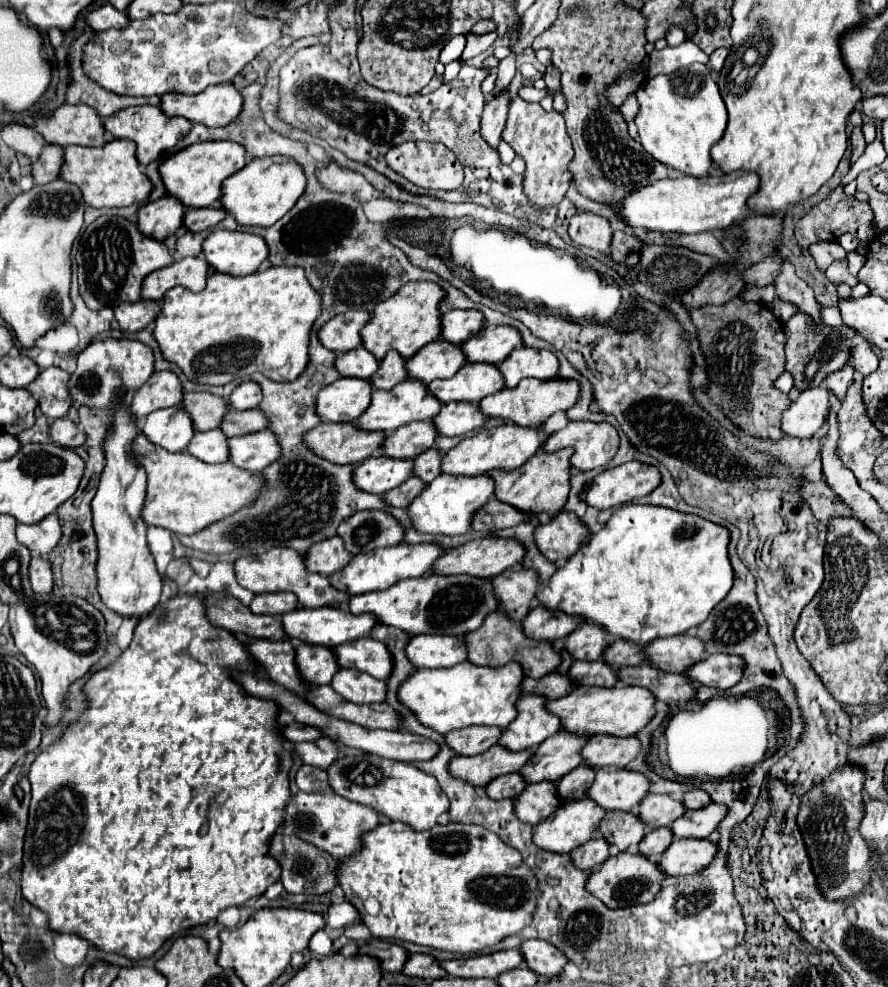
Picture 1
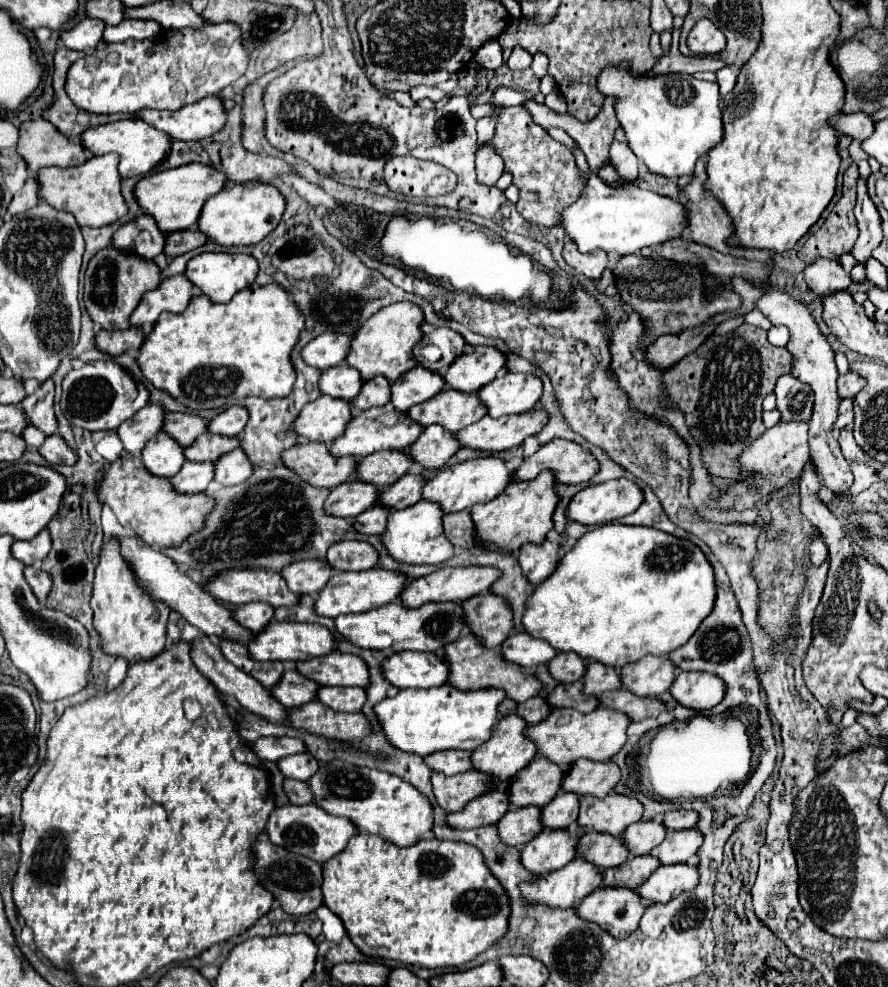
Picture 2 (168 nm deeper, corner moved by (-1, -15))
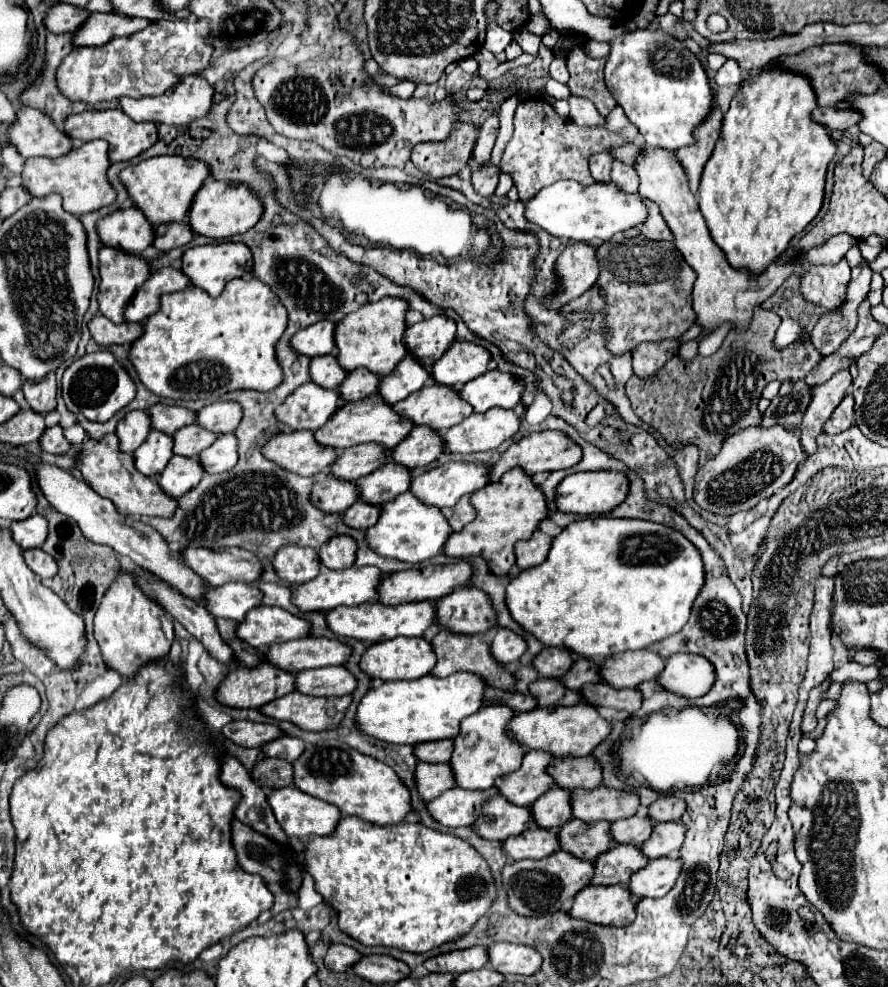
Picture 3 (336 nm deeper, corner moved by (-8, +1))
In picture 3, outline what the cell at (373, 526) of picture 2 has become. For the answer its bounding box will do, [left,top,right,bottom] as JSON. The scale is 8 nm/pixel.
[343,500,379,530]

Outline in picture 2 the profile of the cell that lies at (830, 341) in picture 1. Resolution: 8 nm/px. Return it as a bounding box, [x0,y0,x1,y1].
[774,376,814,422]

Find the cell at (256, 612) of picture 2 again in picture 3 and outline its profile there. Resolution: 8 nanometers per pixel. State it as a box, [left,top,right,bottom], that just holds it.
[203,582,261,620]

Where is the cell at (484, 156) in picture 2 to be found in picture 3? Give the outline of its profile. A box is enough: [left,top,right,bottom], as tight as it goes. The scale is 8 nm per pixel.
[471,164,499,198]

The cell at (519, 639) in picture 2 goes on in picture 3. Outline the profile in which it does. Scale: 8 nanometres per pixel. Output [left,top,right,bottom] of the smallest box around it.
[491,628,525,666]

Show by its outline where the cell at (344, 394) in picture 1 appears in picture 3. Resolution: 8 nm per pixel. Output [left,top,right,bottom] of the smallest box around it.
[275,382,343,430]

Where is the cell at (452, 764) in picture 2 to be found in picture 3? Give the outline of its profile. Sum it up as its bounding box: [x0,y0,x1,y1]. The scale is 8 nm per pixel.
[413,740,451,764]

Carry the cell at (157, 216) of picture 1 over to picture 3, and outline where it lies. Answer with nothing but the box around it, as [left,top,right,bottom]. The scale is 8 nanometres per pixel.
[97,206,153,254]

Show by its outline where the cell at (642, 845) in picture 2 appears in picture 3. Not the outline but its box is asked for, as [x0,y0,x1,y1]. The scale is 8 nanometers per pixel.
[611,816,653,846]

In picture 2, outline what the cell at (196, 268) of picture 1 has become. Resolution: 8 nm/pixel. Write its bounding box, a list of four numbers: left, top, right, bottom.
[130,274,194,328]

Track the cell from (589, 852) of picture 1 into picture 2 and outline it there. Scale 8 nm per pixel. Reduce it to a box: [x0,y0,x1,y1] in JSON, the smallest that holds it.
[522,858,604,906]

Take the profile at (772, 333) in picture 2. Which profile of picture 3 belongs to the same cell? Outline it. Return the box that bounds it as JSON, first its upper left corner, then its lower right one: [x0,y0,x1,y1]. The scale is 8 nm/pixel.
[775,318,805,348]

